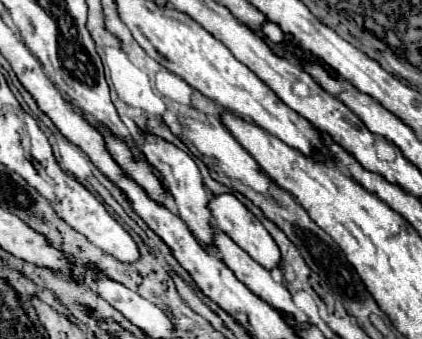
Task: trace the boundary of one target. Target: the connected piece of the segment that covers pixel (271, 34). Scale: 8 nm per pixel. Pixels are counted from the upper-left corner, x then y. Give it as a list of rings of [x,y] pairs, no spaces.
[[[267,22],[267,24],[263,26],[263,34],[267,36],[269,42],[281,42],[281,40],[283,40],[281,28],[279,28],[277,24],[273,24],[273,22]]]

